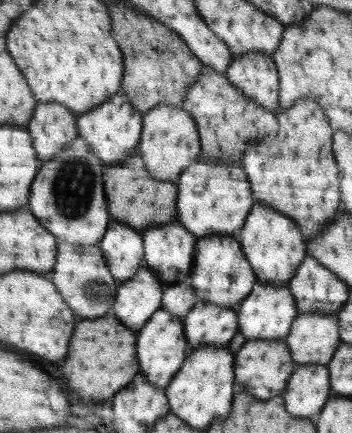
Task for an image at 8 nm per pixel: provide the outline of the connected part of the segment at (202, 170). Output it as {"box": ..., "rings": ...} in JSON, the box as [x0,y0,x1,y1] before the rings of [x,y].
{"box":[176,156,256,239],"rings":[[[201,156],[194,165],[183,170],[176,185],[179,187],[178,220],[198,239],[216,235],[237,236],[248,213],[256,205],[251,183],[240,165],[212,164]]]}

